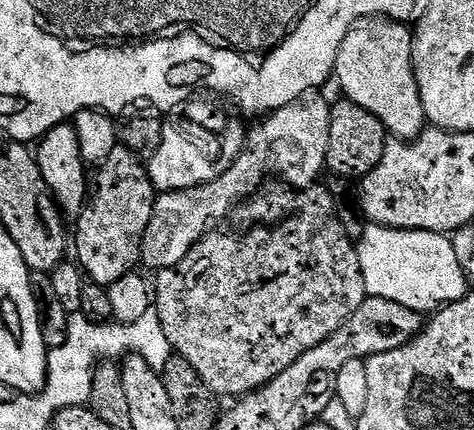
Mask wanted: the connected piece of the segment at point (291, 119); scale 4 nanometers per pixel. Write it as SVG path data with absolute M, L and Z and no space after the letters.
M319 92L302 94L297 100L293 100L289 104L285 104L281 109L268 113L262 120L256 121L259 123L256 124L252 131L250 129L244 137L244 145L238 158L235 159L230 166L226 167L215 179L203 184L199 184L195 187L191 187L187 190L160 193L155 200L153 216L149 216L149 228L145 228L145 236L143 237L143 243L141 244L142 265L144 267L147 265L152 272L158 272L160 270L173 270L175 266L179 264L181 260L185 258L185 256L188 255L188 252L190 252L192 247L194 247L206 233L218 227L233 212L233 210L235 210L237 205L241 204L244 202L244 200L259 192L260 188L264 185L263 180L266 174L276 174L276 176L280 178L280 180L278 180L280 183L286 184L288 187L297 190L316 185L316 183L320 181L319 173L324 173L325 167L327 165L326 153L329 147L330 112L332 107L332 103L330 101L326 102L321 95L322 93Z

